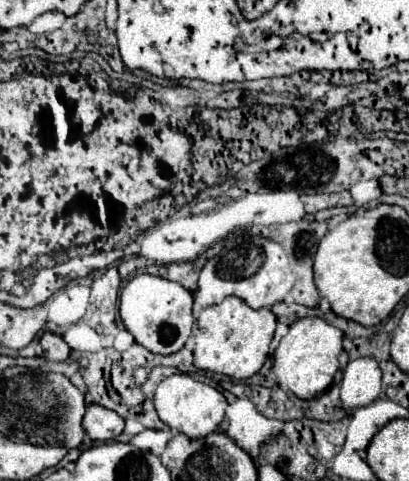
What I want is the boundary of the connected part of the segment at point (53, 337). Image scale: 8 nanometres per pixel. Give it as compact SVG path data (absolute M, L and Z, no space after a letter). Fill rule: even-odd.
M45 331L39 339L43 351L45 351L45 357L51 359L51 361L65 361L69 357L69 345L63 341L61 335L57 333L51 333L51 331Z

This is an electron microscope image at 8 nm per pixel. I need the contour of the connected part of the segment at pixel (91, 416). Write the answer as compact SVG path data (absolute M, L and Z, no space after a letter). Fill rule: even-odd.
M91 403L83 417L83 425L87 431L84 444L86 441L111 441L123 433L125 419L99 403Z

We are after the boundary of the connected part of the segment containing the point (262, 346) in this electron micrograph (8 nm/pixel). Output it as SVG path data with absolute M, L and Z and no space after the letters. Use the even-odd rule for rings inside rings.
M227 297L217 305L209 305L199 311L197 327L195 327L195 367L223 373L235 379L249 379L255 375L269 353L269 343L275 333L275 315L271 309L251 309L239 297Z

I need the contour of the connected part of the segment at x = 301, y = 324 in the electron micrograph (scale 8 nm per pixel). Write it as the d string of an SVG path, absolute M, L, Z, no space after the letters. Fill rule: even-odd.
M303 317L293 321L289 325L289 333L281 339L279 347L275 349L273 371L277 375L277 383L301 399L311 399L319 391L325 391L339 369L341 341L343 331L323 321L321 317Z

